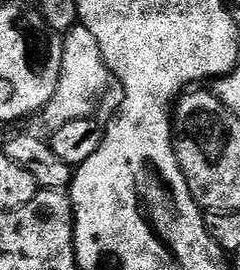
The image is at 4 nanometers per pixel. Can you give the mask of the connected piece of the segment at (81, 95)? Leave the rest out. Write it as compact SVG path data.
M82 25L73 26L67 34L61 35L62 44L62 63L60 64L60 80L56 84L56 92L52 96L52 100L40 111L40 119L42 118L42 126L46 132L53 132L64 128L64 124L68 124L72 120L84 120L85 118L94 118L97 115L97 102L106 94L110 82L112 86L112 75L110 69L104 64L104 56L100 56L100 48L96 44L96 40L92 37L92 32L88 32L88 28Z

